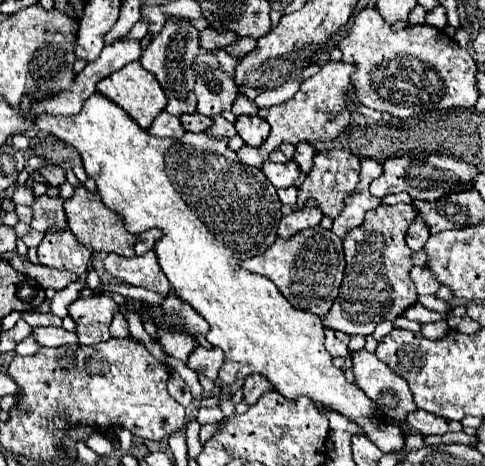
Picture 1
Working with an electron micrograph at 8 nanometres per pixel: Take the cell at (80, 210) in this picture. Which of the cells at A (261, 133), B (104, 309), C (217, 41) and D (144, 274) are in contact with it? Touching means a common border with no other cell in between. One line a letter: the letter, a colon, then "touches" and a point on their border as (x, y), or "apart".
A: apart
B: apart
C: apart
D: touches (121, 254)

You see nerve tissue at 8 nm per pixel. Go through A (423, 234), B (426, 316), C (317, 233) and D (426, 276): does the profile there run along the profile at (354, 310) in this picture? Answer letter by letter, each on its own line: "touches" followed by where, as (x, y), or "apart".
A: touches (406, 235)
B: touches (408, 308)
C: touches (342, 279)
D: touches (412, 280)

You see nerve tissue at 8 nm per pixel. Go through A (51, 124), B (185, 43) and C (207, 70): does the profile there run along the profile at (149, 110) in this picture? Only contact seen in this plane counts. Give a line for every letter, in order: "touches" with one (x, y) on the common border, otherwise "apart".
A: touches (123, 109)
B: touches (157, 81)
C: apart

